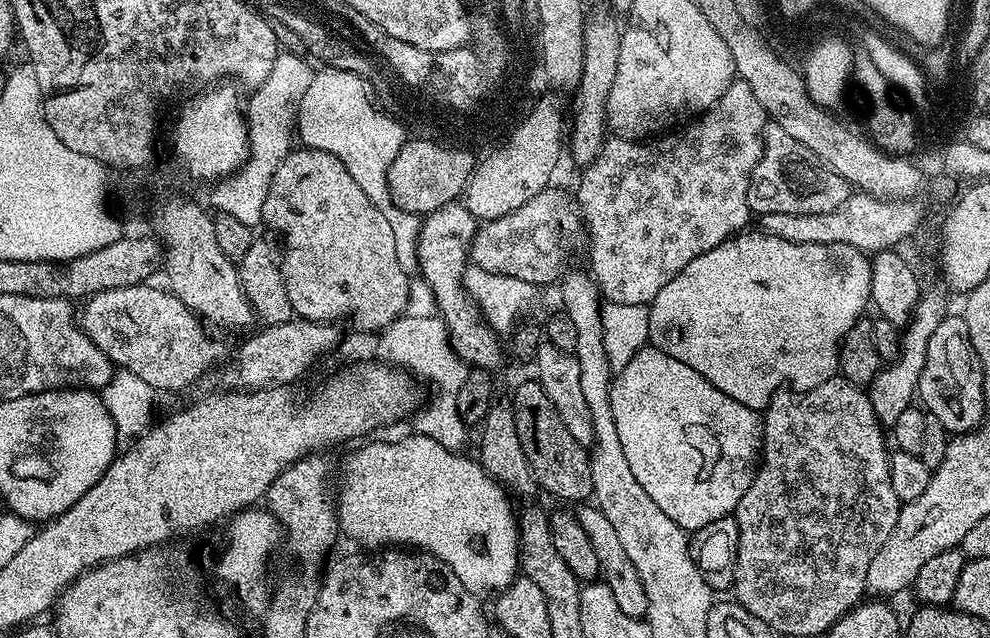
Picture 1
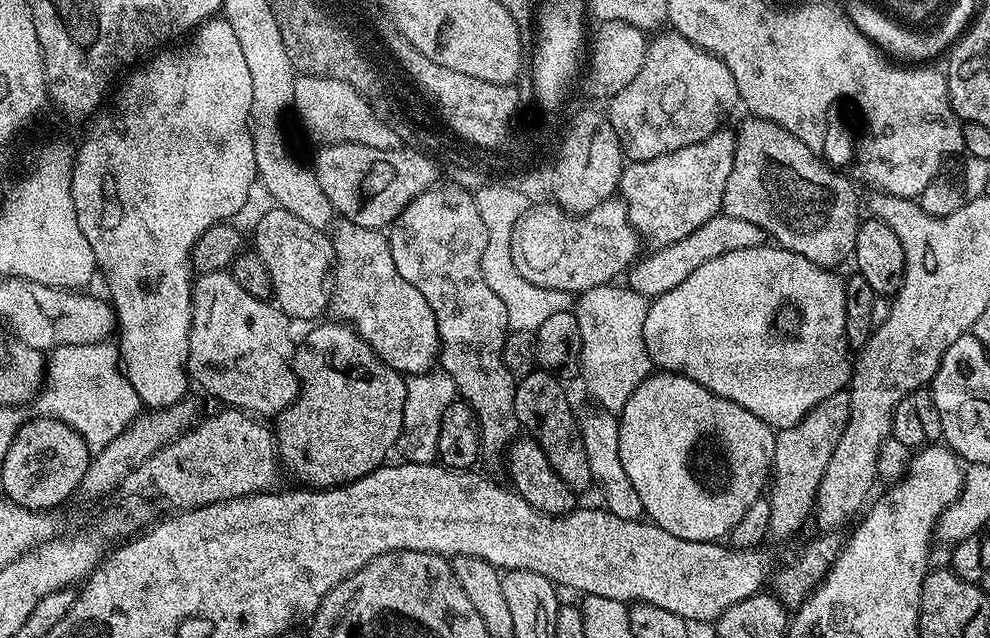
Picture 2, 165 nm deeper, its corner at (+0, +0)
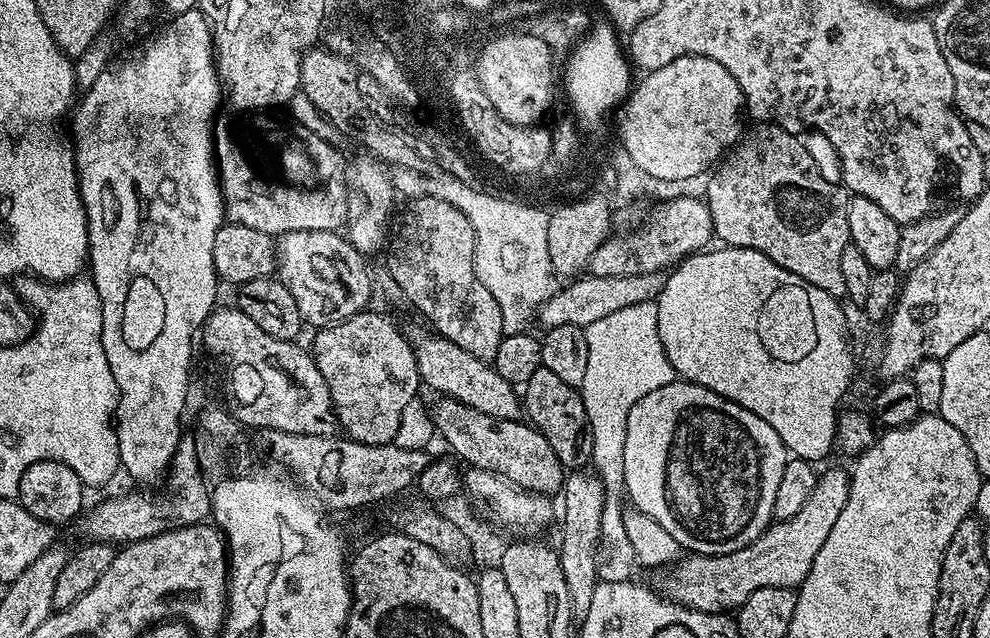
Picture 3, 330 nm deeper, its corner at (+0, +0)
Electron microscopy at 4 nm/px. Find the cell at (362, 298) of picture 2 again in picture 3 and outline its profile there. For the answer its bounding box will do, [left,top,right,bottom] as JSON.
[411,330,522,420]

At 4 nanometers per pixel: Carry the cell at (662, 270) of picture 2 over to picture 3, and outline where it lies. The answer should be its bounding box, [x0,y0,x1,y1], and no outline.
[538,272,665,329]

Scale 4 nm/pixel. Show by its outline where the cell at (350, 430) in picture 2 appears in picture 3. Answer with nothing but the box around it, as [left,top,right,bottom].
[310,310,421,444]

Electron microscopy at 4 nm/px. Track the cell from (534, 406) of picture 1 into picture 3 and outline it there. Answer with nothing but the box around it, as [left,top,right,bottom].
[522,367,592,470]

